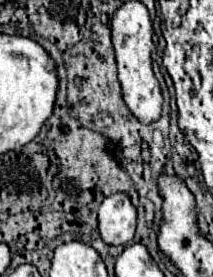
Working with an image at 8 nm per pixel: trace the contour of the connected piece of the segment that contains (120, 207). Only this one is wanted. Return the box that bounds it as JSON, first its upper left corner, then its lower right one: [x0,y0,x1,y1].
[99,192,137,244]

